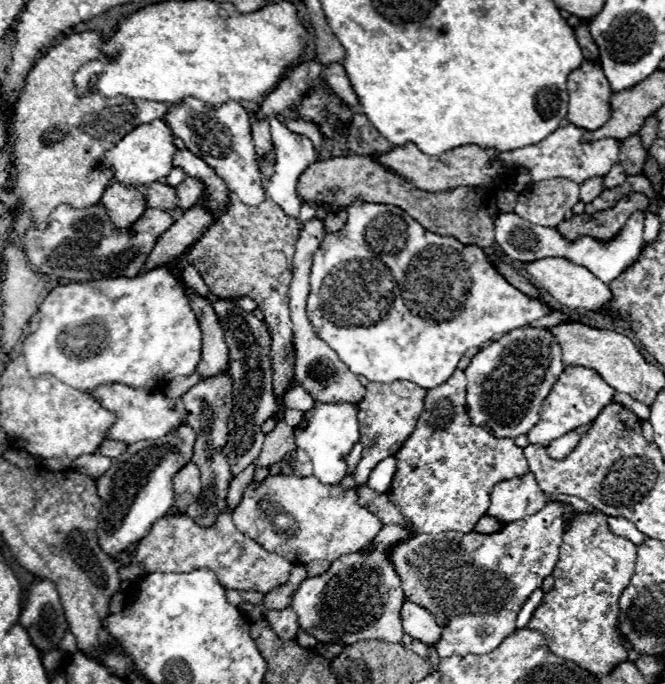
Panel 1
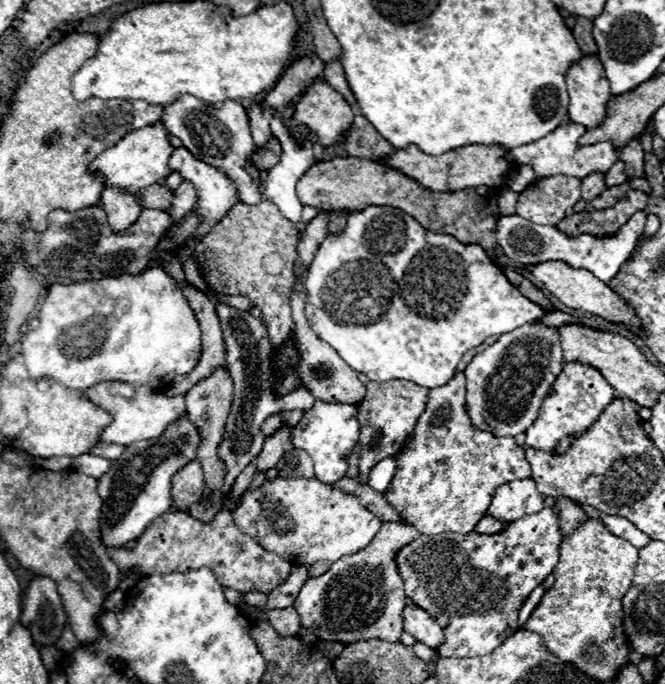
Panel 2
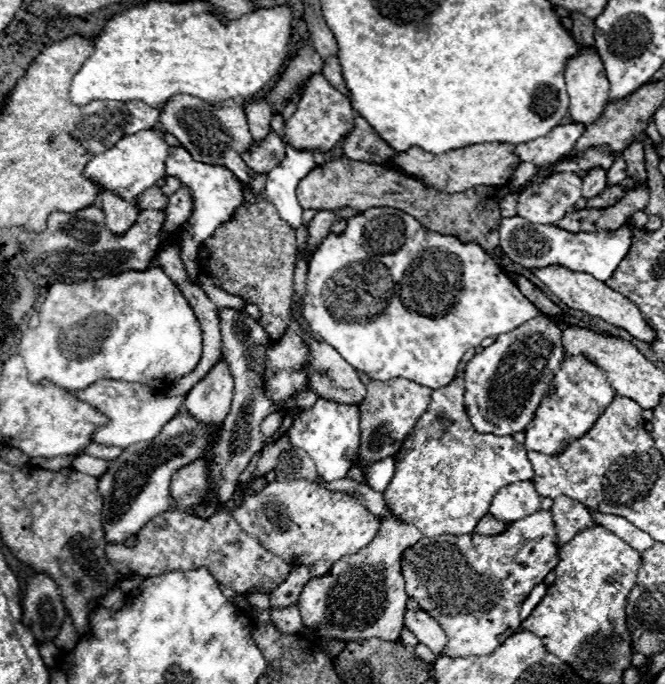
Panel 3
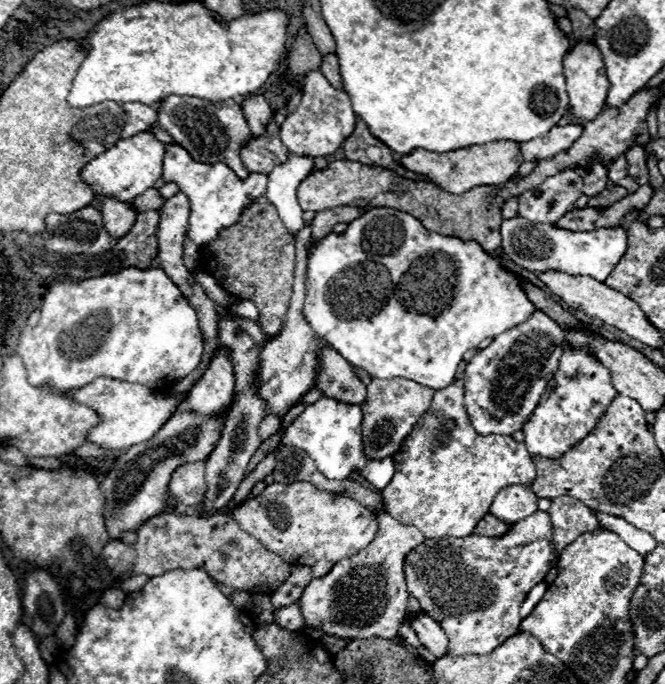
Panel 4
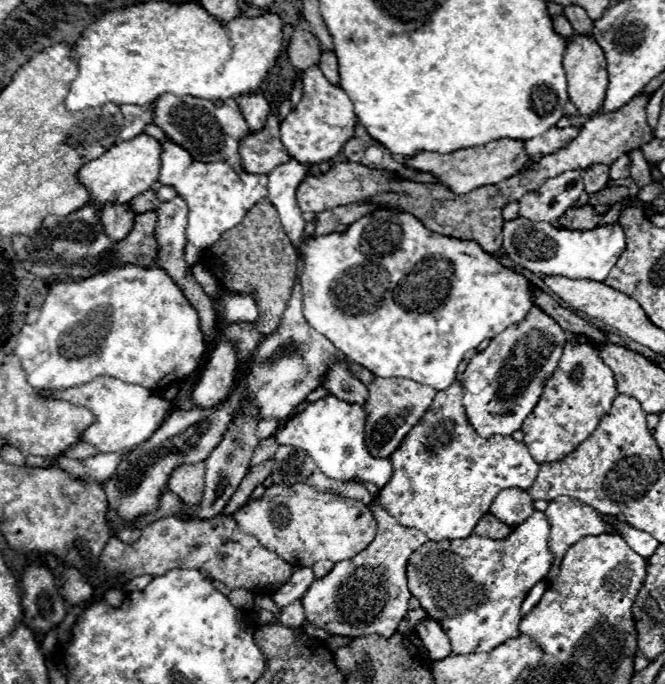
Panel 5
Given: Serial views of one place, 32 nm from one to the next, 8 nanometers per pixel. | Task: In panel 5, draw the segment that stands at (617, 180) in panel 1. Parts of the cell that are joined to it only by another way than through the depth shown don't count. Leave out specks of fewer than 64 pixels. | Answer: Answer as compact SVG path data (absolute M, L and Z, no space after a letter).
M622 154L622 158L616 158L610 164L610 178L612 180L628 178L628 168L630 168L630 158L628 158L628 154Z

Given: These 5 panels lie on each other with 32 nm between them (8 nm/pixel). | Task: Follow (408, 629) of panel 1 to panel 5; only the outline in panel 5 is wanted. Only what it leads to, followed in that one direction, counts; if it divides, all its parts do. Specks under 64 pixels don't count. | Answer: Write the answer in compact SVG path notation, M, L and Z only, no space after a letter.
M424 618L422 622L418 622L416 634L422 640L422 646L430 652L432 660L442 660L450 656L450 640L436 620Z

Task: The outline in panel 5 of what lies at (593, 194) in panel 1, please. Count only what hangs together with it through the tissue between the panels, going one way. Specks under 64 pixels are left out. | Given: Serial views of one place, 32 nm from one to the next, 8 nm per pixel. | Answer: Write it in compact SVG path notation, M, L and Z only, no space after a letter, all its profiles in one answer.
M590 166L590 170L582 170L582 178L584 178L584 186L586 186L586 194L596 194L600 190L606 188L608 184L608 172L610 172L610 166Z

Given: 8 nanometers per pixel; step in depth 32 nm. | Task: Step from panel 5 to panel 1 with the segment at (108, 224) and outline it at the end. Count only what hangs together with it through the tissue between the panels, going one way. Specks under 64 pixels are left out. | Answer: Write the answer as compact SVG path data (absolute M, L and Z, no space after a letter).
M112 184L104 194L100 204L106 206L110 220L120 228L132 224L146 208L146 186L126 186Z

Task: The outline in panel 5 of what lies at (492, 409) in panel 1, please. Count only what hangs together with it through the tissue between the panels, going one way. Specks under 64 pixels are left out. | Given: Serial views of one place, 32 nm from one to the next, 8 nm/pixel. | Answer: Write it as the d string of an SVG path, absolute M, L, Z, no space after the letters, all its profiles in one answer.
M538 306L530 310L526 320L506 328L494 336L486 350L478 352L462 374L464 410L472 428L482 436L510 436L522 428L522 422L536 408L546 380L558 368L566 332Z

